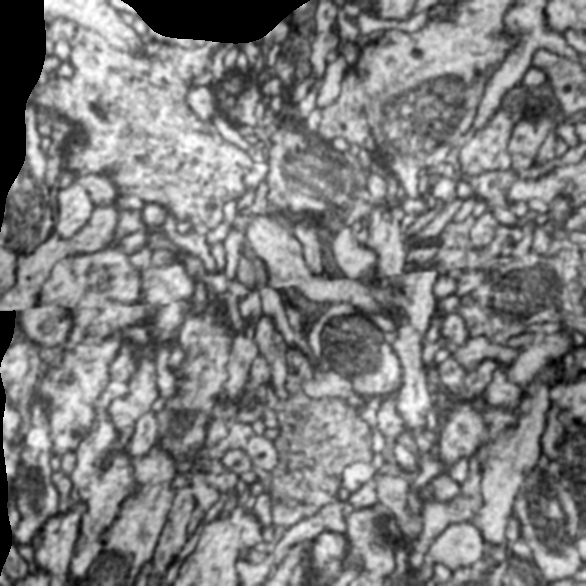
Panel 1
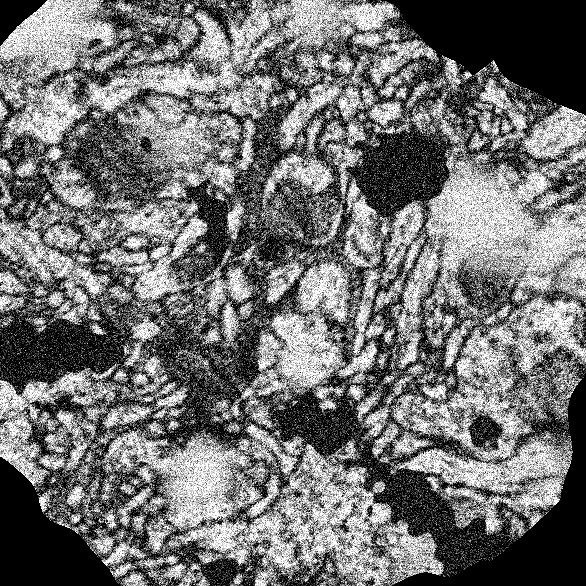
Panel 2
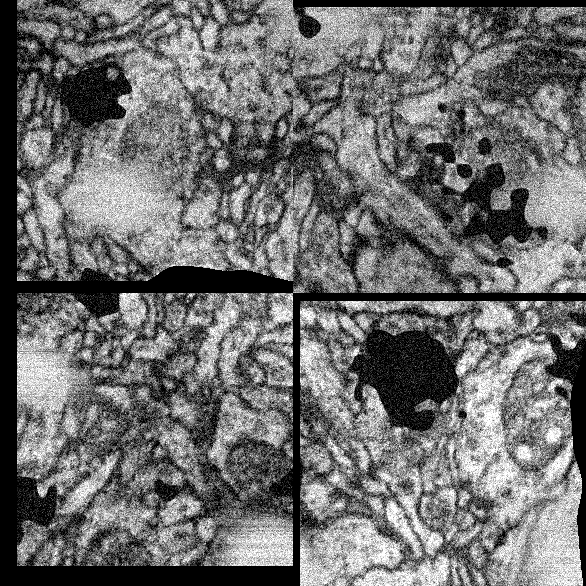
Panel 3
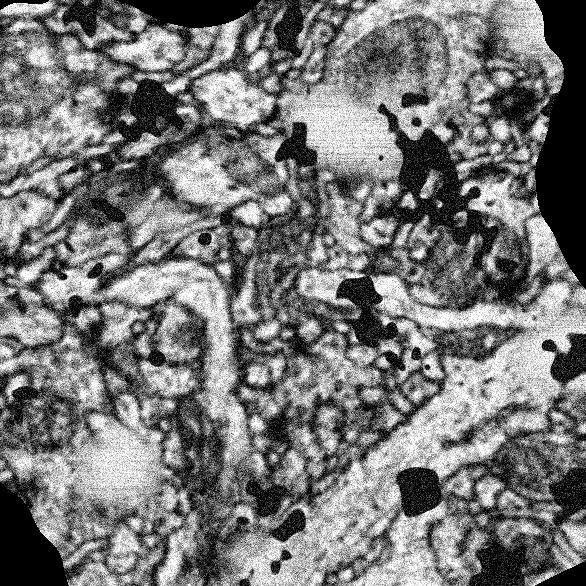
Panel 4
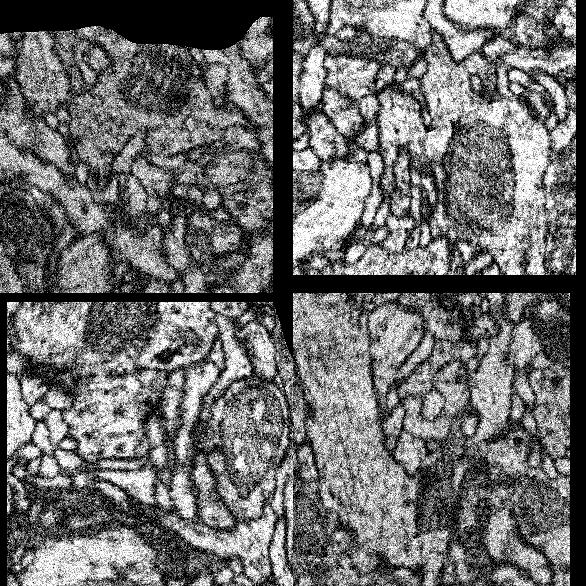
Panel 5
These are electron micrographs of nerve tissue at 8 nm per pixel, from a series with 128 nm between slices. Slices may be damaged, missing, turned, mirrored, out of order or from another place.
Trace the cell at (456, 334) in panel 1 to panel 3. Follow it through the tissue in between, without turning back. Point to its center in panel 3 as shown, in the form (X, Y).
(176, 507)

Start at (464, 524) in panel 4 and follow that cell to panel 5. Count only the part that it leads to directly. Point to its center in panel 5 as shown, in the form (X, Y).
(294, 405)

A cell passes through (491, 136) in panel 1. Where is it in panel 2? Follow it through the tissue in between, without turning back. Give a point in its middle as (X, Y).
(4, 282)

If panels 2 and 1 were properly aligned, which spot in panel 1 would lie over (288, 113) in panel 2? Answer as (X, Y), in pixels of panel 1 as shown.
(423, 435)

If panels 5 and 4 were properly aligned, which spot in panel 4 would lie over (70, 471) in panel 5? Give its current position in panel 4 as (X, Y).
(60, 227)

